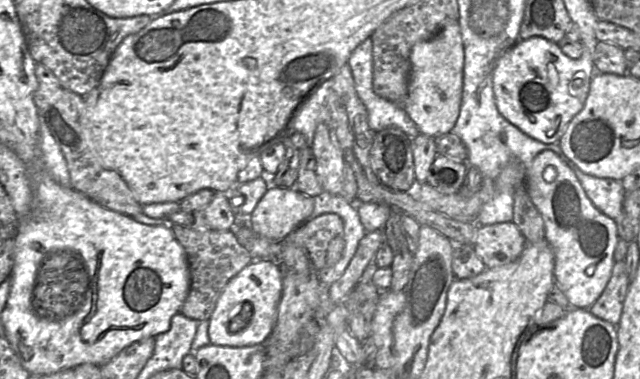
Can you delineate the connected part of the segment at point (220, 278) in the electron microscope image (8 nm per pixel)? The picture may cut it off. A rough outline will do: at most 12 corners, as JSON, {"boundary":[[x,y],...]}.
{"boundary":[[170,227],[191,279],[179,313],[209,320],[252,258],[231,230]]}

